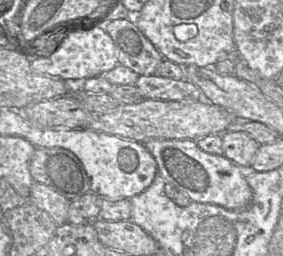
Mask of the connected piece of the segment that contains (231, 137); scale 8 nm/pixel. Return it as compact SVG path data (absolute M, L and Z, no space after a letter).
M225 131L221 137L223 155L240 168L251 167L260 146L256 140L245 131Z

